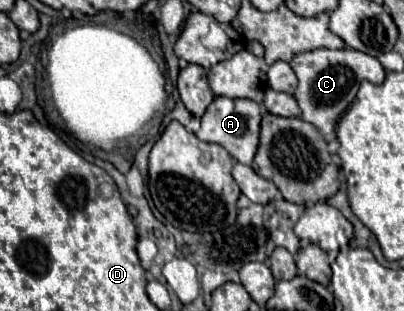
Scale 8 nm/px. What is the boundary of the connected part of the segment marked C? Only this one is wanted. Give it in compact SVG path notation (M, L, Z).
M318 48L318 50L308 50L308 52L298 52L292 58L290 66L298 76L298 88L292 96L296 98L296 102L302 110L300 118L304 122L314 124L326 142L336 138L338 118L354 100L354 96L360 88L360 82L368 80L372 84L382 84L384 76L386 76L382 64L374 56L368 56L368 54L352 50L352 48L342 48L342 50Z

